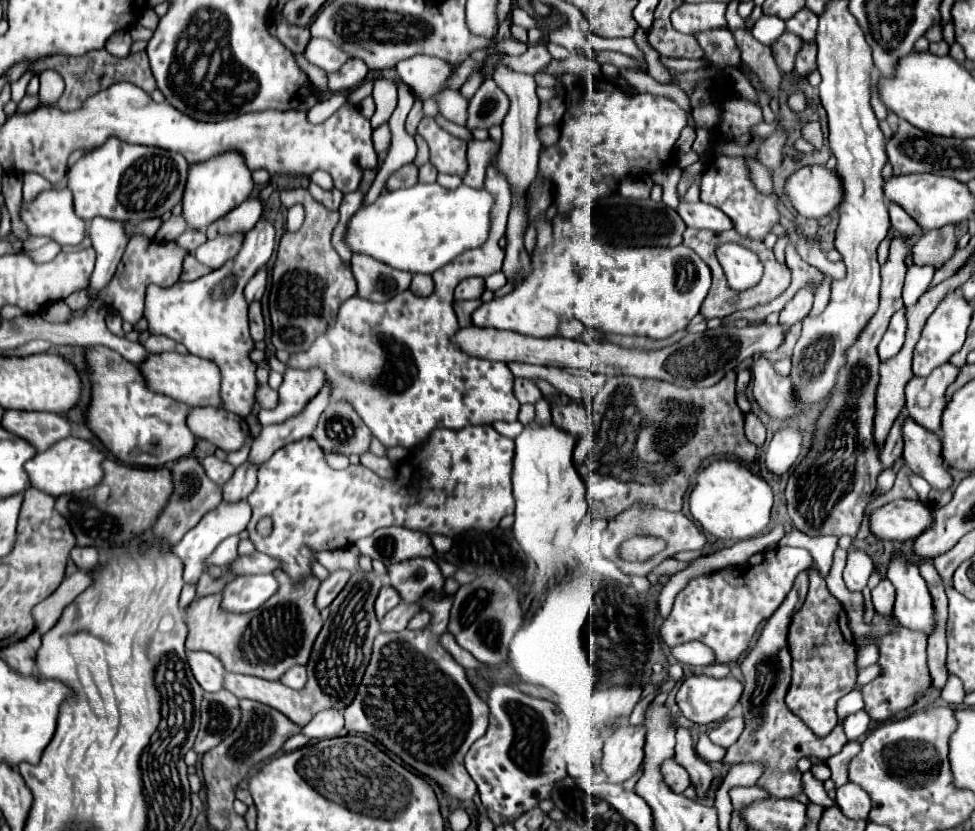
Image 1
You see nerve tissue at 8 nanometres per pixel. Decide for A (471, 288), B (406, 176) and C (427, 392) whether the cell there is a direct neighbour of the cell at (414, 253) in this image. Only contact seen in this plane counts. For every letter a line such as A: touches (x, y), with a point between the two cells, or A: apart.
A: apart
B: touches (400, 187)
C: touches (488, 235)

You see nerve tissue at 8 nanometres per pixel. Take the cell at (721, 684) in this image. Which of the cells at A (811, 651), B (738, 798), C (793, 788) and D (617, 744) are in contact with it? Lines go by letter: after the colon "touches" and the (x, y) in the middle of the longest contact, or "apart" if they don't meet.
A: apart
B: apart
C: touches (741, 693)
D: apart

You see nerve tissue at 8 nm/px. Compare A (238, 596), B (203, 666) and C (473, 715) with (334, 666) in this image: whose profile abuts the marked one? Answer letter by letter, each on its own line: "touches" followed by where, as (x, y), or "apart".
A: apart
B: touches (223, 680)
C: touches (364, 671)

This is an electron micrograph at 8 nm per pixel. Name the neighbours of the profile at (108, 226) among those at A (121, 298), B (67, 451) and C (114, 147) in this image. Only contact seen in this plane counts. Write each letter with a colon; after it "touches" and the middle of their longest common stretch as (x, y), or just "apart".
A: touches (116, 269)
B: apart
C: touches (107, 219)

